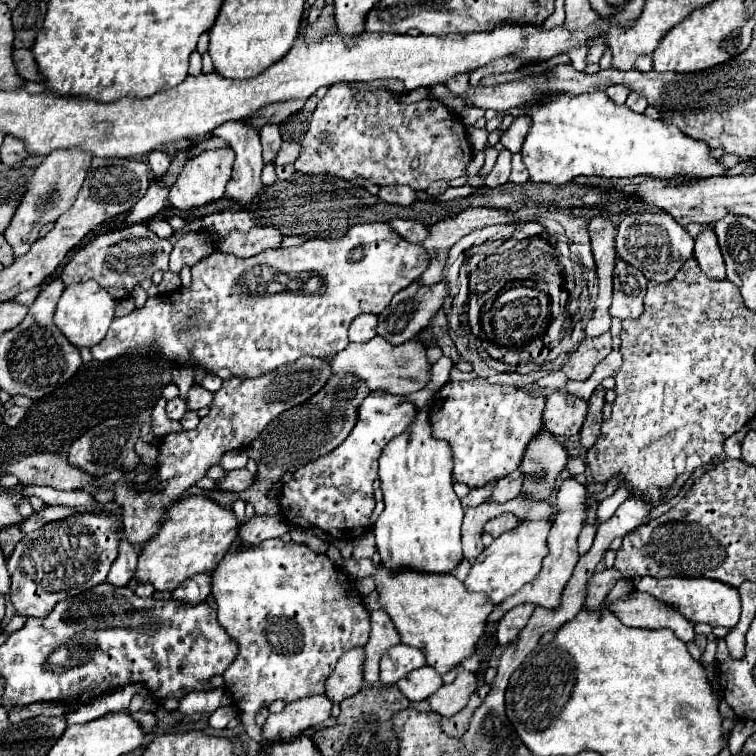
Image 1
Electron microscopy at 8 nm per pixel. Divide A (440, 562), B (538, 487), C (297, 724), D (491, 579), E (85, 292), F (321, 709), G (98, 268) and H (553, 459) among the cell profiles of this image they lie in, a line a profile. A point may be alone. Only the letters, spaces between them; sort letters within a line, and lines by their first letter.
A
B H
C F
D
E
G

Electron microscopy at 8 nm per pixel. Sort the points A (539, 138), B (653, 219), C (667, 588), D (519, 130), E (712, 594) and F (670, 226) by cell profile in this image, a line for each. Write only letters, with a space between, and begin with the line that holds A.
A
B F
C E
D

